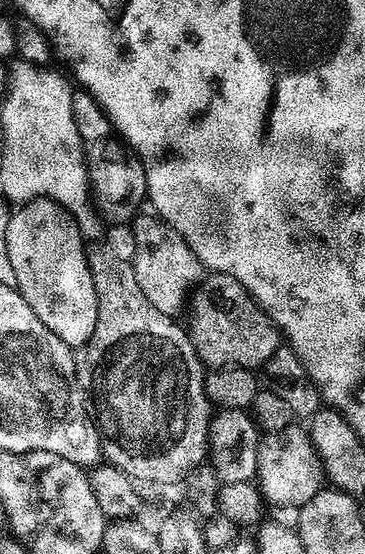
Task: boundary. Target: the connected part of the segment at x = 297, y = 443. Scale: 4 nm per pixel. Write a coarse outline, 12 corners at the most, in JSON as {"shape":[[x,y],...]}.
{"shape":[[295,424],[258,443],[258,493],[301,508],[323,489],[310,435]]}

